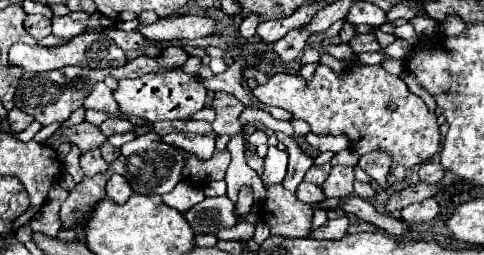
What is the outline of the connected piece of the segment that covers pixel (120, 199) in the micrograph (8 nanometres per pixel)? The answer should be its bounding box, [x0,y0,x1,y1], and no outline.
[106,175,132,203]

